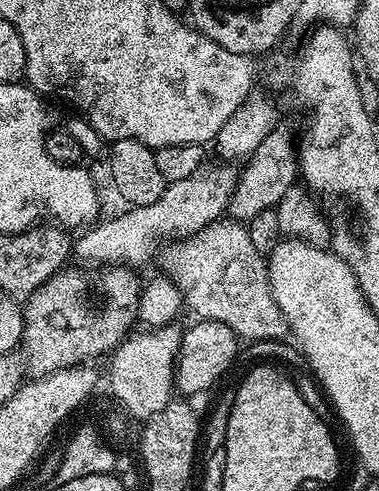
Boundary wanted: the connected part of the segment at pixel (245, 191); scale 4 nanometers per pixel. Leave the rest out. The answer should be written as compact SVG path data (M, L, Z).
M279 125L256 145L256 149L245 160L241 168L238 184L234 196L230 198L229 214L235 220L247 221L262 215L266 210L277 208L278 202L295 186L296 178L300 173L300 163L296 158L296 139L290 136L290 131L285 125Z

